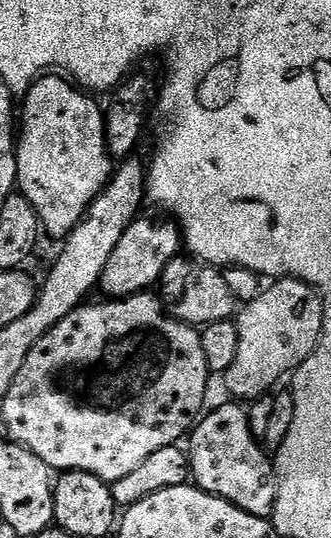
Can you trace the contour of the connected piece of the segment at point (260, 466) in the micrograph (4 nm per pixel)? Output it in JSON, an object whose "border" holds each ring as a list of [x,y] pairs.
{"border":[[[241,404],[233,405],[237,406],[210,409],[188,435],[187,453],[192,481],[200,489],[227,500],[251,516],[272,519],[277,503],[277,468],[274,459],[265,455],[266,447],[251,432],[248,409]]]}

